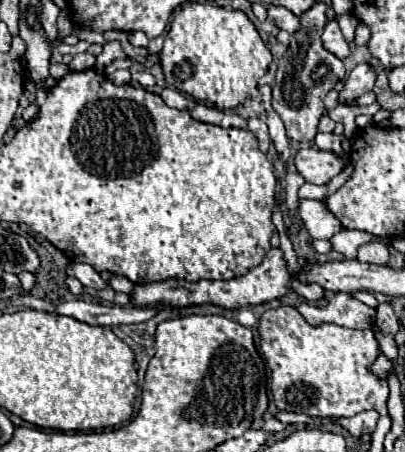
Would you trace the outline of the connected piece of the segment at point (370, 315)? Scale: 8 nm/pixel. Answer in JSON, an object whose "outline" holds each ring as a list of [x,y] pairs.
{"outline":[[[336,293],[326,303],[326,307],[312,307],[302,303],[298,311],[314,327],[322,323],[336,323],[352,329],[370,329],[376,323],[376,309],[370,309],[350,293]]]}

